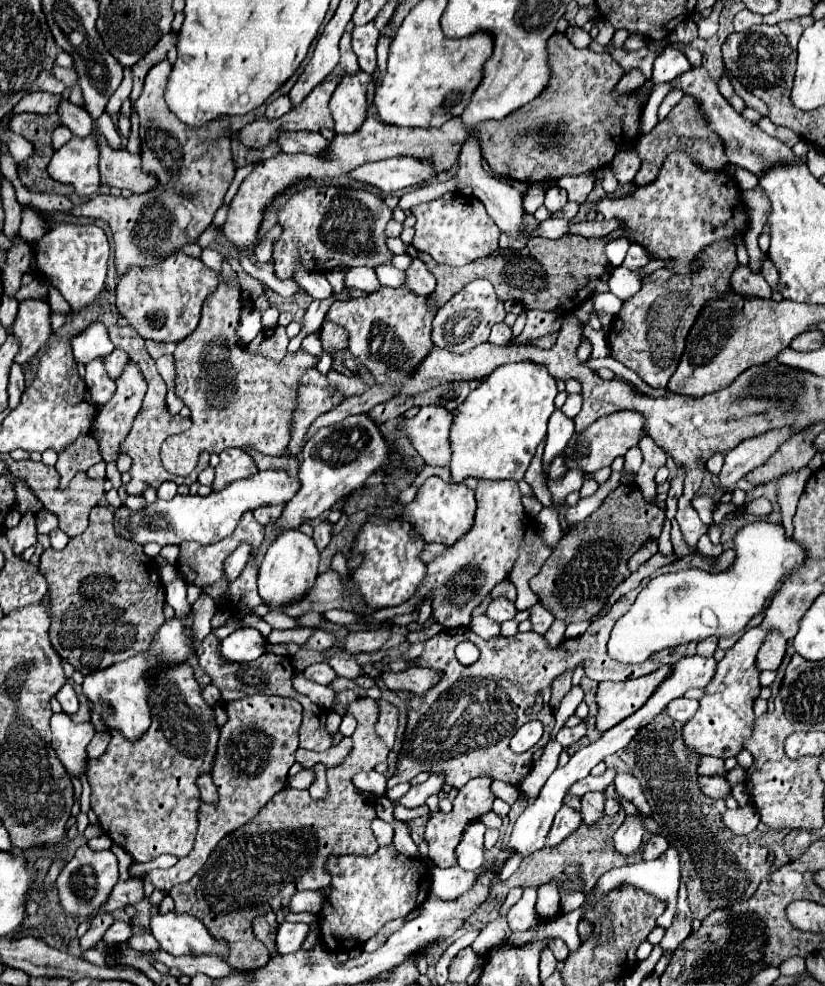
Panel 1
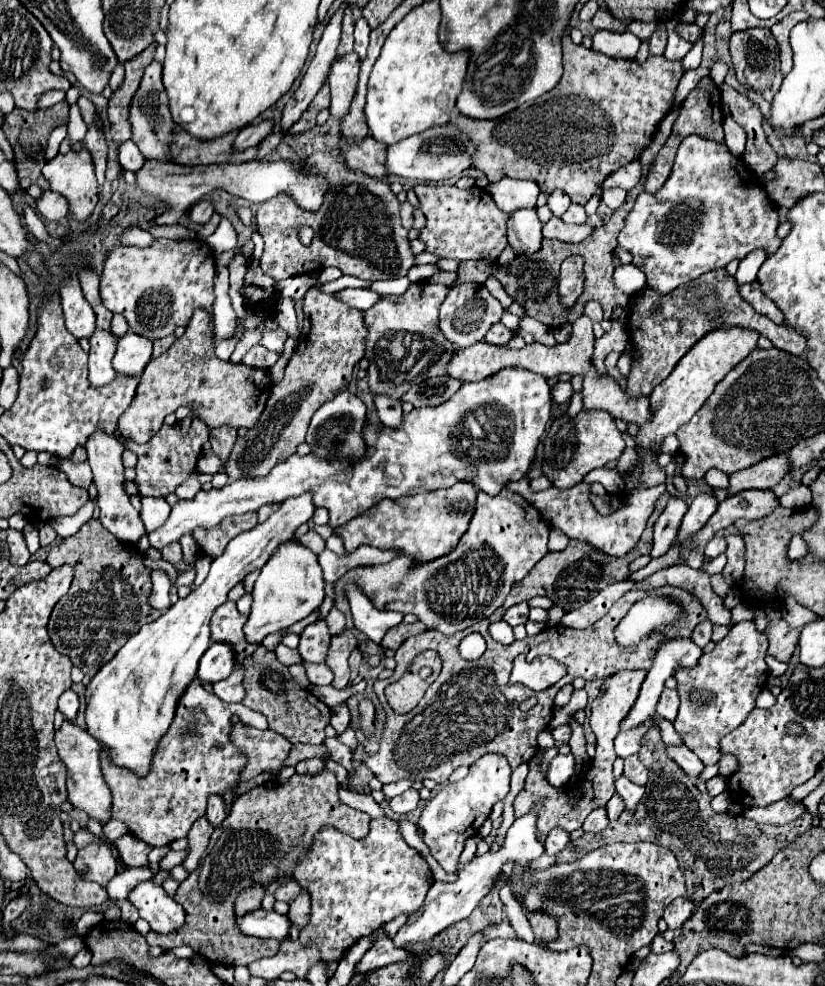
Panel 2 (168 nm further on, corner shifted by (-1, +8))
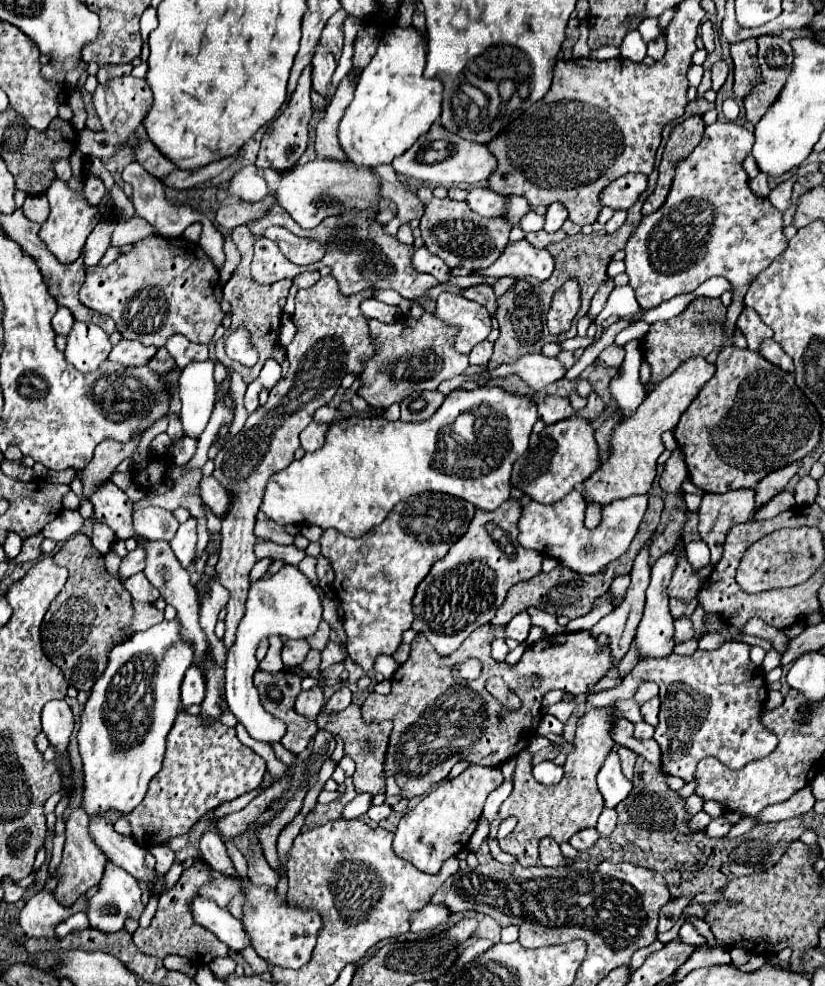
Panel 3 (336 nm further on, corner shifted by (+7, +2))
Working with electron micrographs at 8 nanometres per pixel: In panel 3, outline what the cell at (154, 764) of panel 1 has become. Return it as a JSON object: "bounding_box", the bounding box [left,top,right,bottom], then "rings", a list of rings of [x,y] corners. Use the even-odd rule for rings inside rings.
{"bounding_box":[106,709,264,849],"rings":[[[180,709],[166,745],[162,769],[150,781],[148,795],[140,807],[122,815],[108,811],[106,817],[110,823],[126,819],[132,827],[132,839],[144,849],[166,845],[172,837],[188,833],[190,827],[210,809],[256,789],[264,775],[264,759],[244,747],[232,727],[226,727],[216,719],[206,721],[200,715],[188,715],[186,709]]]}

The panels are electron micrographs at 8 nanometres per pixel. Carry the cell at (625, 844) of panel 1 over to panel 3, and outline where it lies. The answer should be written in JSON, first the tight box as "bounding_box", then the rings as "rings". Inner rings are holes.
{"bounding_box":[598,751,632,807],"rings":[[[612,751],[612,755],[608,755],[608,759],[604,761],[604,765],[598,773],[598,789],[604,797],[606,807],[616,807],[616,803],[622,803],[632,791],[632,783],[628,779],[624,779],[624,775],[620,771],[618,755],[614,751]]]}

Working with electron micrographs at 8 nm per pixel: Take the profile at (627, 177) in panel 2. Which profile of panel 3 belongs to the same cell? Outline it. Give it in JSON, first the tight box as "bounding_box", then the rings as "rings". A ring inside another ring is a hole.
{"bounding_box":[600,173,648,209],"rings":[[[628,173],[622,175],[620,179],[616,179],[614,183],[610,183],[602,193],[600,193],[600,203],[612,209],[628,209],[638,197],[640,193],[646,189],[648,185],[648,177],[642,173]]]}

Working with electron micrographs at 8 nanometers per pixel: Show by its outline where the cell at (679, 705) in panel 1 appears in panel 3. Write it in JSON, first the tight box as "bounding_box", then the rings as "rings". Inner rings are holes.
{"bounding_box":[640,697,660,727],"rings":[[[654,697],[654,699],[646,701],[640,711],[642,711],[644,721],[656,727],[656,723],[658,723],[658,711],[660,711],[660,697]]]}

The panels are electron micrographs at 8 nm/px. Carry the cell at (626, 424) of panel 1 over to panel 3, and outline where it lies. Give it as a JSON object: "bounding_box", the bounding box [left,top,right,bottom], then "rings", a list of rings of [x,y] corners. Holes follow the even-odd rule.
{"bounding_box":[512,417,600,505],"rings":[[[568,417],[546,425],[542,433],[530,435],[528,451],[516,461],[512,471],[512,485],[522,489],[534,501],[550,505],[566,497],[574,487],[584,483],[596,467],[600,467],[600,453],[594,441],[594,429],[584,417]]]}

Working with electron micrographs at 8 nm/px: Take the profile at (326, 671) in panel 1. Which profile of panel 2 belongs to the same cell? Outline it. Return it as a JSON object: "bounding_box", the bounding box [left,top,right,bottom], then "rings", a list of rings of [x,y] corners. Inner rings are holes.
{"bounding_box":[304,663,334,685],"rings":[[[304,663],[304,667],[306,667],[306,677],[312,685],[330,685],[332,679],[334,679],[332,671],[324,663],[320,663],[320,665]]]}

